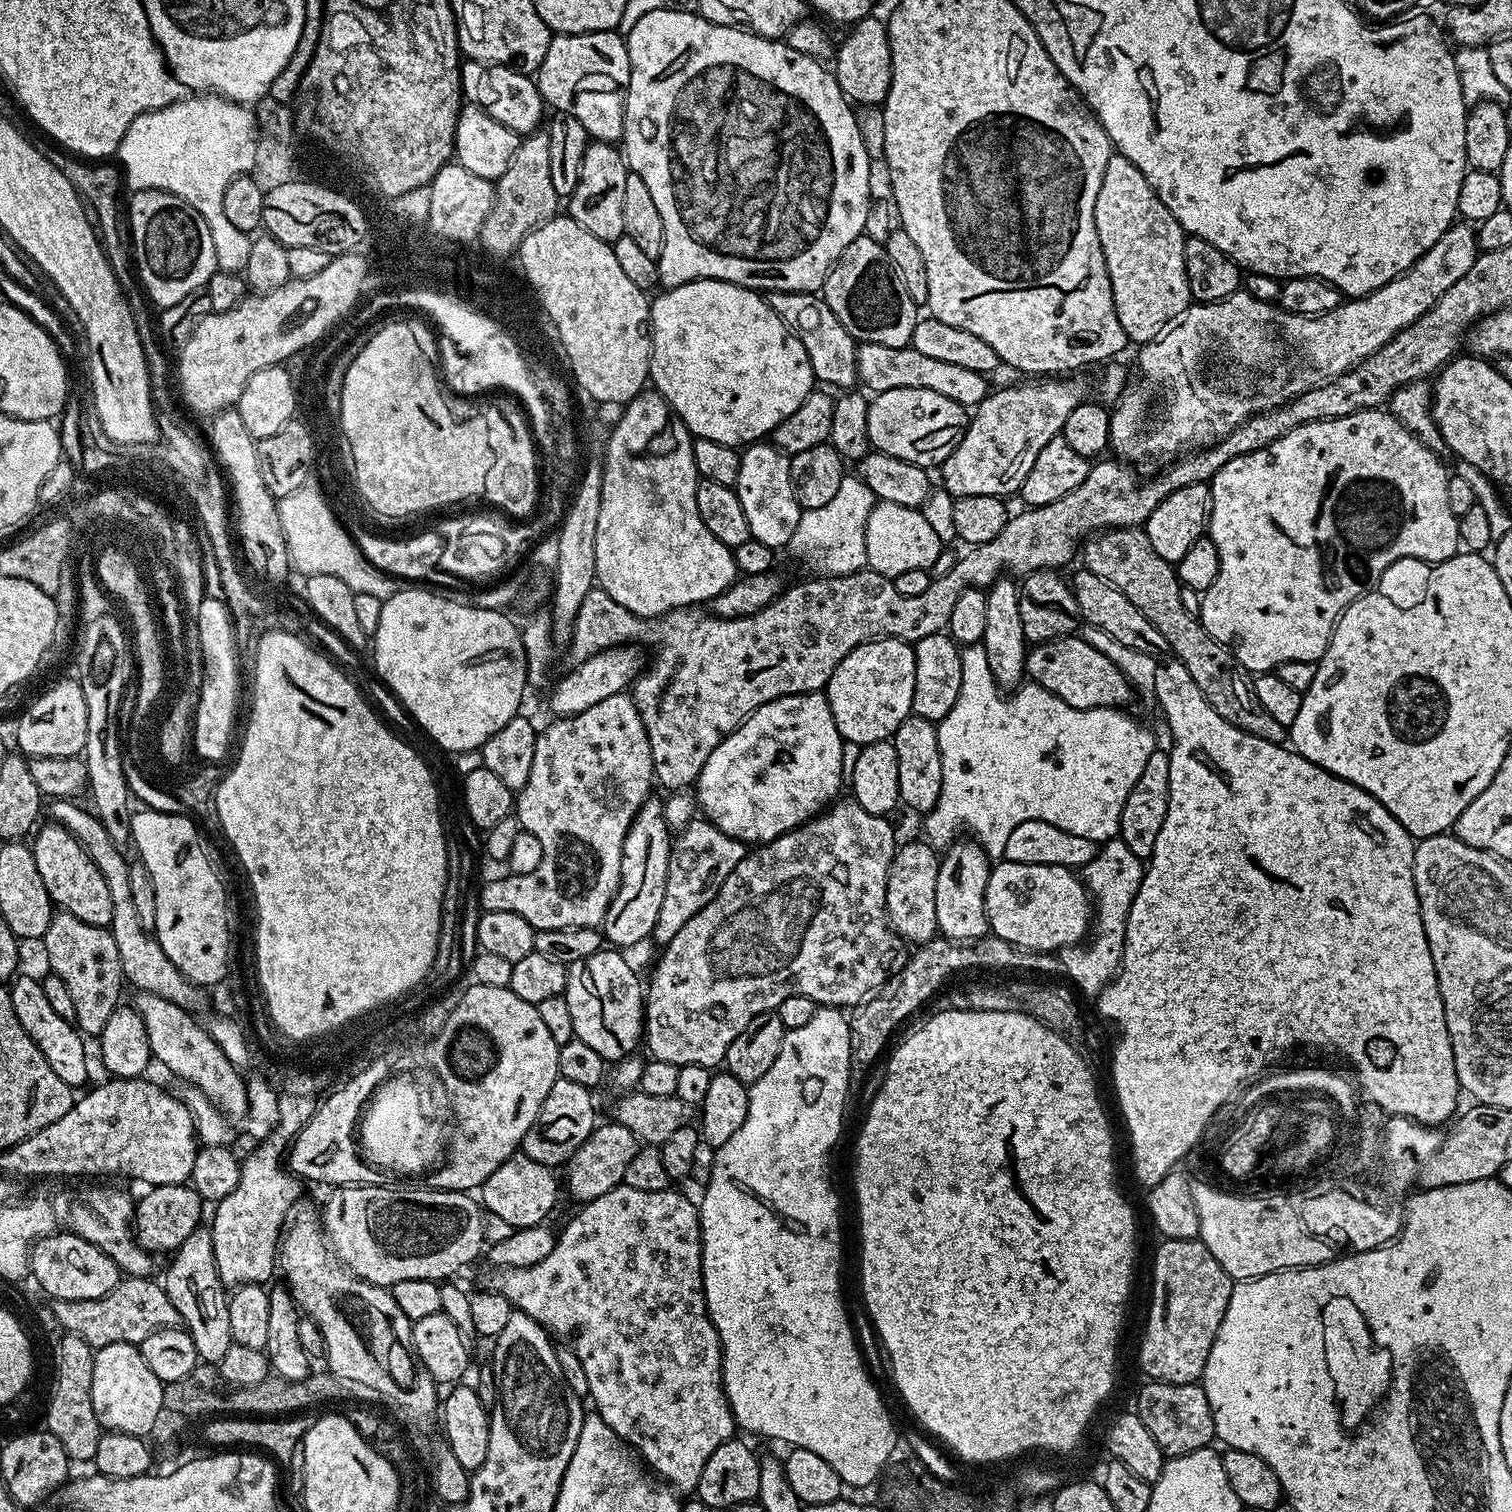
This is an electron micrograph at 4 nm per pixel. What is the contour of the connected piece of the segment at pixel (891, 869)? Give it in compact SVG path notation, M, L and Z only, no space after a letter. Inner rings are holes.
M923 839L920 840L912 840L909 844L901 843L897 847L892 862L888 865L886 882L888 923L901 940L912 946L925 944L938 932L934 914L934 890L938 887L940 856L935 847Z

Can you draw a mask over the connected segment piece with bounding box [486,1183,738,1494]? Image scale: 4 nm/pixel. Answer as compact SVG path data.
M624 1183L619 1184L614 1190L610 1190L606 1194L602 1194L598 1198L587 1201L583 1205L584 1208L581 1210L577 1216L572 1216L568 1220L568 1225L564 1229L559 1229L558 1235L556 1237L556 1245L554 1250L550 1250L550 1258L542 1258L542 1262L538 1262L538 1266L526 1266L525 1268L498 1268L493 1267L491 1269L492 1273L488 1276L488 1284L486 1284L487 1291L489 1292L500 1292L504 1297L506 1297L509 1302L512 1303L519 1311L530 1314L530 1318L534 1318L534 1322L538 1322L543 1328L547 1328L549 1333L553 1337L561 1336L561 1341L568 1342L572 1340L574 1342L574 1347L576 1354L578 1356L578 1362L582 1362L582 1370L586 1370L586 1382L588 1383L588 1396L590 1400L596 1403L596 1408L594 1408L595 1415L602 1418L602 1422L606 1422L606 1426L610 1426L610 1430L614 1430L614 1434L618 1434L625 1442L627 1442L628 1447L635 1450L641 1461L659 1479L663 1480L665 1484L671 1486L677 1493L685 1494L684 1492L689 1492L688 1494L695 1493L698 1482L702 1478L702 1469L706 1467L706 1461L710 1458L710 1454L714 1454L714 1450L718 1450L718 1446L722 1446L722 1442L733 1439L734 1430L737 1431L738 1425L734 1417L732 1417L732 1407L728 1405L728 1395L724 1393L724 1355L720 1349L720 1335L718 1330L714 1326L714 1322L708 1316L708 1307L704 1301L704 1283L702 1282L702 1242L700 1241L700 1209L688 1196L683 1196L680 1192L675 1192L675 1190L669 1190L667 1192L651 1192L650 1190L634 1190L630 1186L626 1186Z

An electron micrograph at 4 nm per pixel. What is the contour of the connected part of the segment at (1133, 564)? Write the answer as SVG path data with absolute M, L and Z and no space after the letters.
M1143 527L1135 528L1109 528L1099 534L1093 534L1083 541L1082 556L1084 552L1083 567L1087 571L1098 574L1114 590L1122 590L1154 626L1158 626L1162 638L1166 638L1168 652L1175 659L1186 666L1190 673L1190 678L1194 678L1194 683L1198 690L1238 730L1246 734L1254 734L1266 742L1274 742L1283 745L1286 740L1286 730L1266 710L1262 710L1262 705L1258 698L1254 698L1252 681L1248 671L1236 660L1235 651L1229 645L1218 642L1204 629L1197 617L1186 611L1186 606L1182 606L1182 587L1176 570L1173 565L1166 562L1166 558L1160 557L1150 546L1150 538L1145 534Z

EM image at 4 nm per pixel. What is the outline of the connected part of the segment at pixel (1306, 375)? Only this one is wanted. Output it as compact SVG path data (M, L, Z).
M1453 223L1452 227L1446 230L1446 234L1442 234L1442 238L1438 238L1438 242L1434 242L1434 246L1430 246L1430 250L1426 250L1426 254L1422 254L1422 258L1415 260L1398 278L1386 282L1386 286L1382 286L1365 296L1345 299L1337 308L1321 316L1294 314L1277 306L1275 303L1254 298L1243 290L1237 290L1234 294L1230 294L1218 302L1210 302L1209 304L1193 302L1189 304L1183 316L1175 321L1171 327L1161 332L1149 344L1139 345L1138 352L1140 352L1140 357L1136 360L1136 372L1134 368L1134 375L1124 385L1122 394L1116 399L1110 412L1110 438L1108 442L1111 451L1129 466L1137 466L1136 464L1141 464L1144 468L1150 467L1151 464L1167 466L1177 458L1193 450L1203 450L1208 445L1217 443L1223 436L1230 435L1238 425L1246 422L1252 416L1258 416L1261 412L1268 412L1271 408L1280 408L1283 404L1289 404L1294 398L1306 394L1306 390L1317 388L1321 382L1327 382L1334 376L1349 372L1354 365L1361 364L1367 356L1374 354L1382 346L1389 344L1399 332L1409 328L1418 318L1422 318L1422 314L1426 314L1431 310L1440 301L1442 294L1446 294L1446 290L1450 290L1450 286L1454 286L1454 282L1458 282L1458 278L1462 278L1462 274L1466 274L1466 270L1470 270L1470 266L1474 266L1478 255L1476 233L1477 229L1471 223Z

